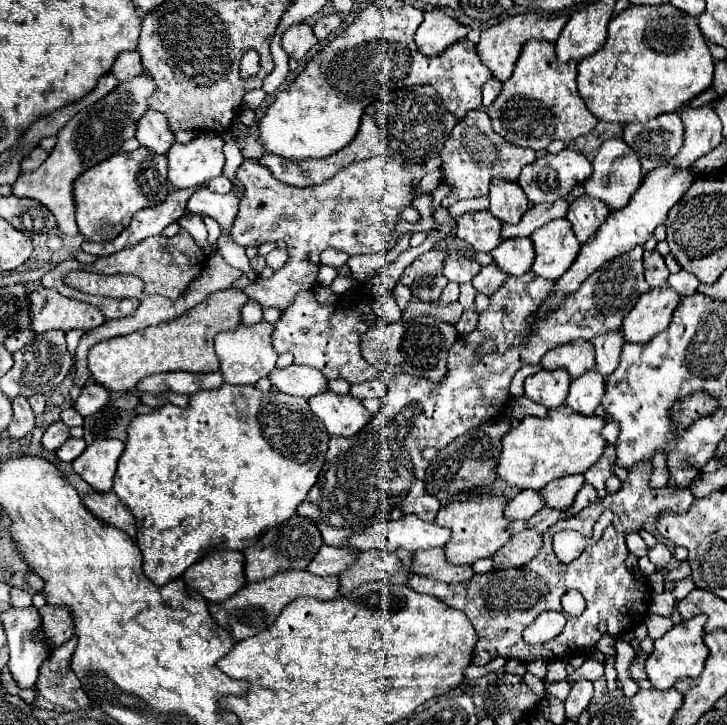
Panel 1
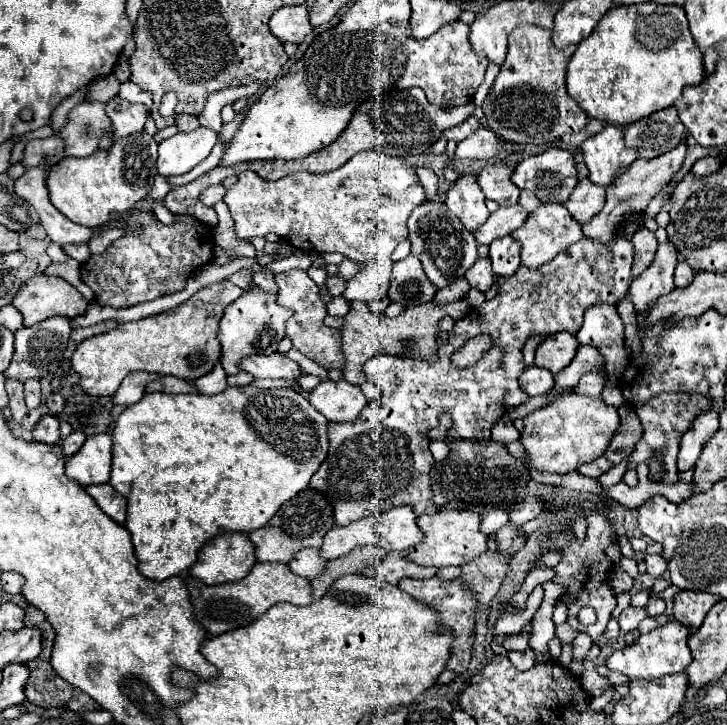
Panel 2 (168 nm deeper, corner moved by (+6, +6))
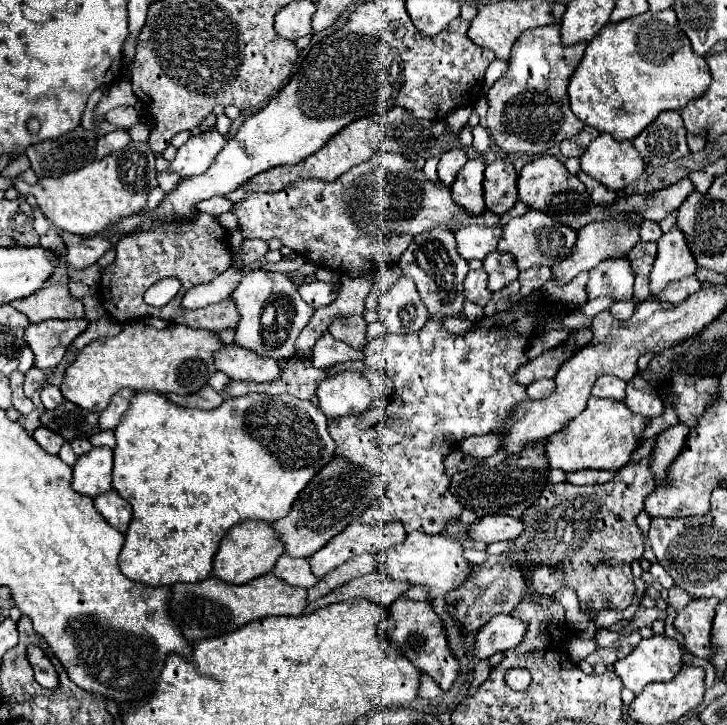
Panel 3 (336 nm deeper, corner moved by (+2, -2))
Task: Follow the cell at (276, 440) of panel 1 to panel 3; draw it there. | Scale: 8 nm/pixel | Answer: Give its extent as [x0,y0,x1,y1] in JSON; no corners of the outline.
[112,391,336,585]

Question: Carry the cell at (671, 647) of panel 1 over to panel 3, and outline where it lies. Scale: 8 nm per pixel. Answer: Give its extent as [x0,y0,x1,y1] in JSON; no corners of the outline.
[616,635,682,695]

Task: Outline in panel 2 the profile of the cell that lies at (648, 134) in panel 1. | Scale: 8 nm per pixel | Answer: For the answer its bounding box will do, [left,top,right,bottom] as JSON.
[624,107,684,159]

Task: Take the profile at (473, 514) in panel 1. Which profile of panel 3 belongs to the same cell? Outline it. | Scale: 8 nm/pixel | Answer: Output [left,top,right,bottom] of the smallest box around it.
[376,531,472,601]

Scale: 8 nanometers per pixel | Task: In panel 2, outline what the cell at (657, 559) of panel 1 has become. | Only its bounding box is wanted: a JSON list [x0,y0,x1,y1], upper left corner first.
[644,555,666,577]

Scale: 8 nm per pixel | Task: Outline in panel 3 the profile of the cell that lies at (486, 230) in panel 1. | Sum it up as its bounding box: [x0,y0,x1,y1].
[450,157,486,217]

